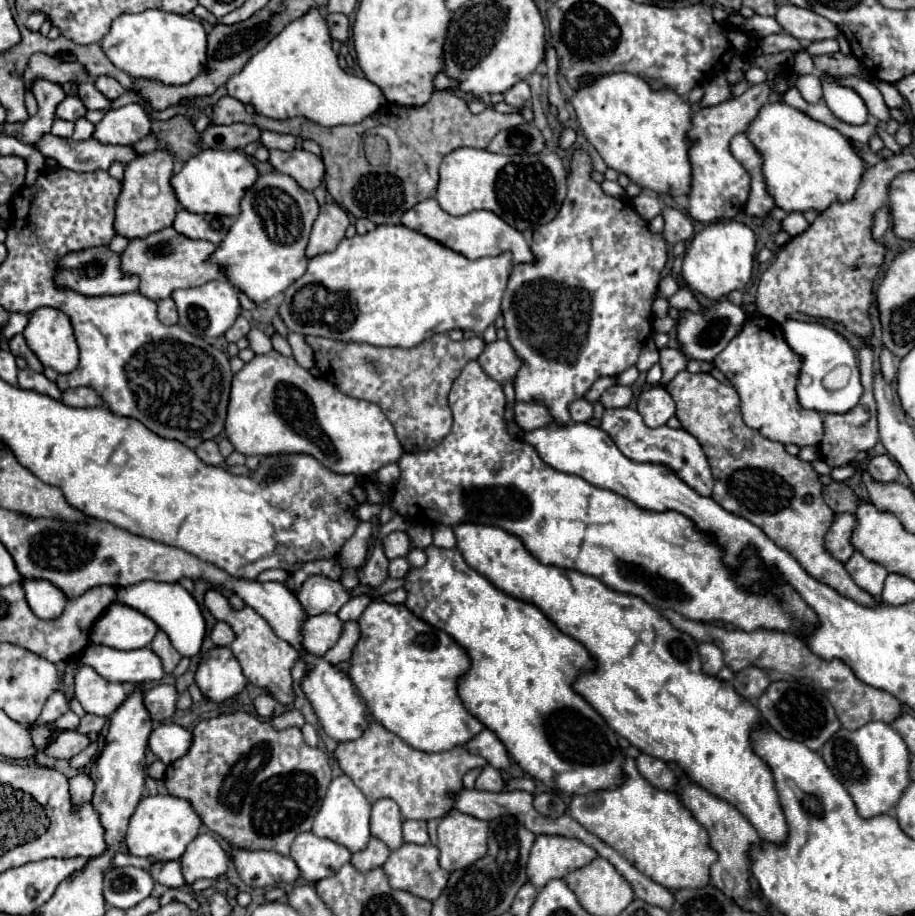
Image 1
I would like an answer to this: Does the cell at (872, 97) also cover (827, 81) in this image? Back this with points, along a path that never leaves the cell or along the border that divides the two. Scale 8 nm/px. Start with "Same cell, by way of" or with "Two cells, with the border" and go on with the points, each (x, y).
Two cells, with the border (833, 76), (834, 81), (838, 85), (854, 89), (862, 97), (872, 119)

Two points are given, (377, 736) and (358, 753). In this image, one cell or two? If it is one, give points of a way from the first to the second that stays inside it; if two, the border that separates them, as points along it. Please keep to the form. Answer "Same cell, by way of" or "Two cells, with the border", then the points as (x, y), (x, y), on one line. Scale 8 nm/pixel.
Same cell, by way of (368, 744)

